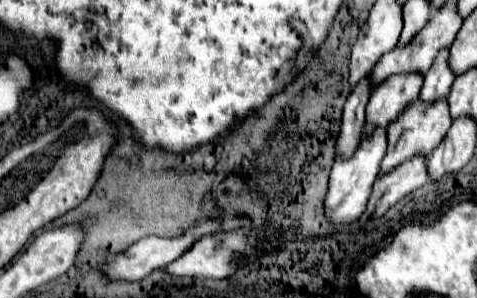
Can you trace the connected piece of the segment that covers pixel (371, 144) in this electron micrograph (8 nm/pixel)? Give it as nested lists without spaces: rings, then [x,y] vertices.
[[[375,128],[373,134],[361,136],[361,142],[351,158],[335,160],[331,178],[329,178],[329,194],[325,200],[325,214],[329,214],[333,222],[353,222],[365,212],[365,206],[371,194],[371,186],[379,174],[379,166],[385,156],[385,150],[387,150],[387,130]]]

